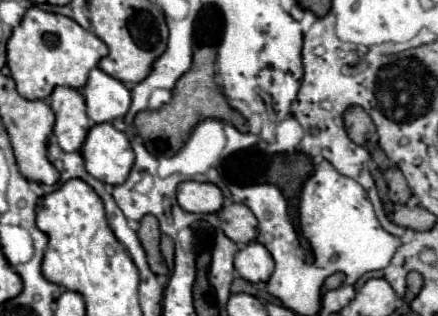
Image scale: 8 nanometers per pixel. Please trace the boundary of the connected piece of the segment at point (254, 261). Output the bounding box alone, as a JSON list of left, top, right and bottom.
[235,242,273,284]

